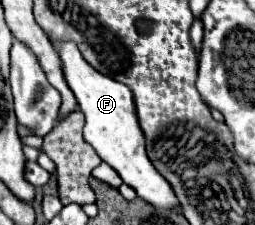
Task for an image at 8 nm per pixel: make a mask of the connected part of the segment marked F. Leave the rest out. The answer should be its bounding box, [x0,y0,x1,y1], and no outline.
[50,39,180,209]

